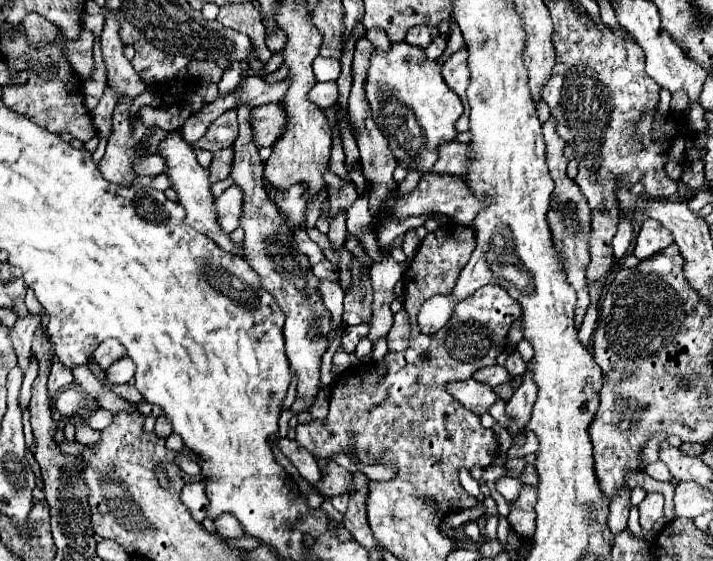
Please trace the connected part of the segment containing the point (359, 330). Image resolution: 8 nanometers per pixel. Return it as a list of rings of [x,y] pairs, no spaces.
[[[362,323],[356,326],[348,326],[342,334],[341,345],[345,352],[353,353],[358,342],[367,337],[367,333],[369,332],[369,325]]]

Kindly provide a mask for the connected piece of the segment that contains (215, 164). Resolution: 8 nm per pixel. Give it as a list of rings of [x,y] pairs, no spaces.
[[[231,147],[213,153],[213,161],[209,165],[209,181],[211,183],[217,183],[217,181],[227,179],[229,169],[231,169],[231,155],[233,155],[233,149]]]

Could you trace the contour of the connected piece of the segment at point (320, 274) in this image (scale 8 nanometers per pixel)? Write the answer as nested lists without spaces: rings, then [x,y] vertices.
[[[328,260],[311,266],[311,271],[318,278],[329,278],[333,282],[339,281],[339,272],[335,264],[330,264]]]

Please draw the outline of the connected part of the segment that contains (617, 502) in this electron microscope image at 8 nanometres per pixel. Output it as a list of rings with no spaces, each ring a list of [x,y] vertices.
[[[621,487],[619,491],[615,491],[613,501],[611,501],[609,527],[611,527],[613,535],[617,535],[619,531],[623,531],[627,527],[629,507],[631,507],[631,489],[629,487]]]

